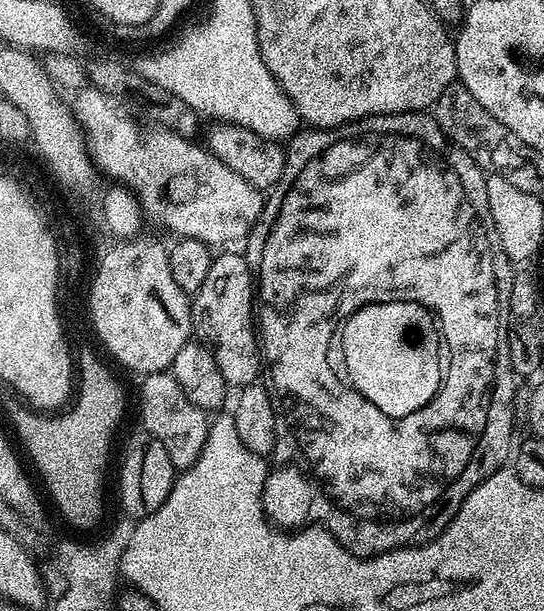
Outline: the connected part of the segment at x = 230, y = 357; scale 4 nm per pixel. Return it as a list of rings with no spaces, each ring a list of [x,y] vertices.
[[[224,251],[224,255],[212,258],[201,289],[190,300],[191,325],[194,338],[215,355],[217,369],[221,369],[228,388],[242,389],[261,375],[261,347],[253,318],[253,269],[243,254]]]

